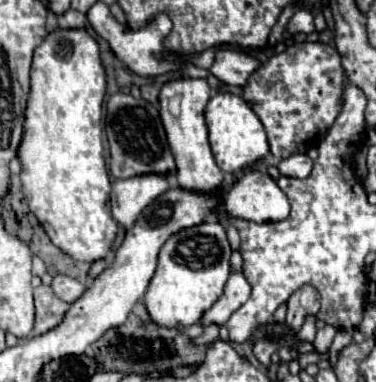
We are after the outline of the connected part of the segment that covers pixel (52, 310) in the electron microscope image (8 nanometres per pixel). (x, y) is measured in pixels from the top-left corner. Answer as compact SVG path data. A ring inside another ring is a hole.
M37 286L35 288L35 308L37 308L37 314L35 314L35 328L33 328L33 334L39 336L47 330L51 330L55 324L59 324L59 320L65 316L69 304L59 300L51 286Z

